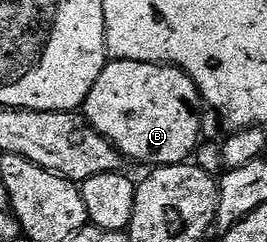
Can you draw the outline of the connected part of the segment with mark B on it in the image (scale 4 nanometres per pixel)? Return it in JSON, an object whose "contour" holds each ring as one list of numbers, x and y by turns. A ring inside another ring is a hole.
{"contour":[[112,59,105,64,102,75,98,75,94,87,90,87,90,95,82,106,82,116,88,120,89,125,94,127,94,131,98,131,103,135,129,162,141,161,142,164,148,165,147,167,159,167,161,165,183,165,191,158,188,156,195,151,196,144,200,141,200,109,202,110,202,98,198,87,176,66,147,65,144,61,118,61]]}

